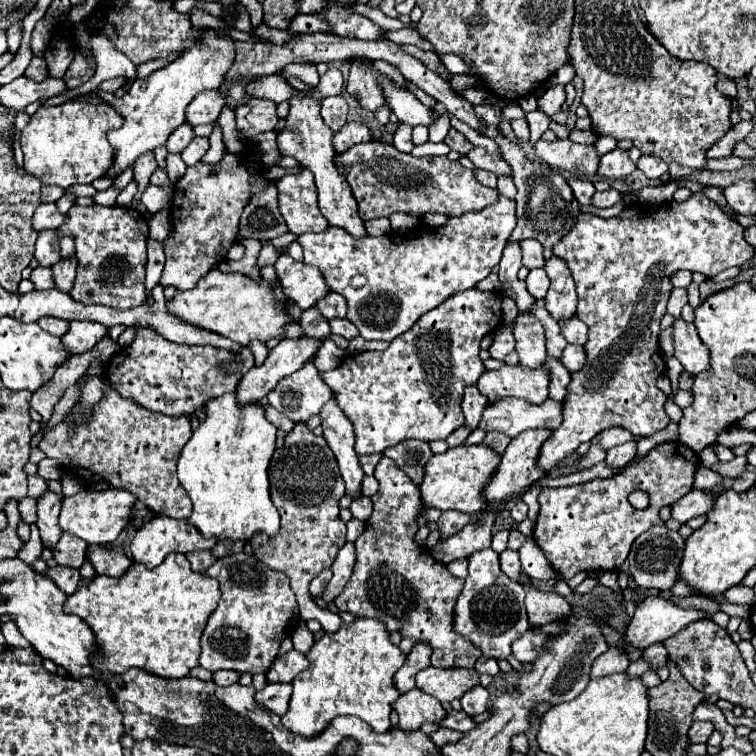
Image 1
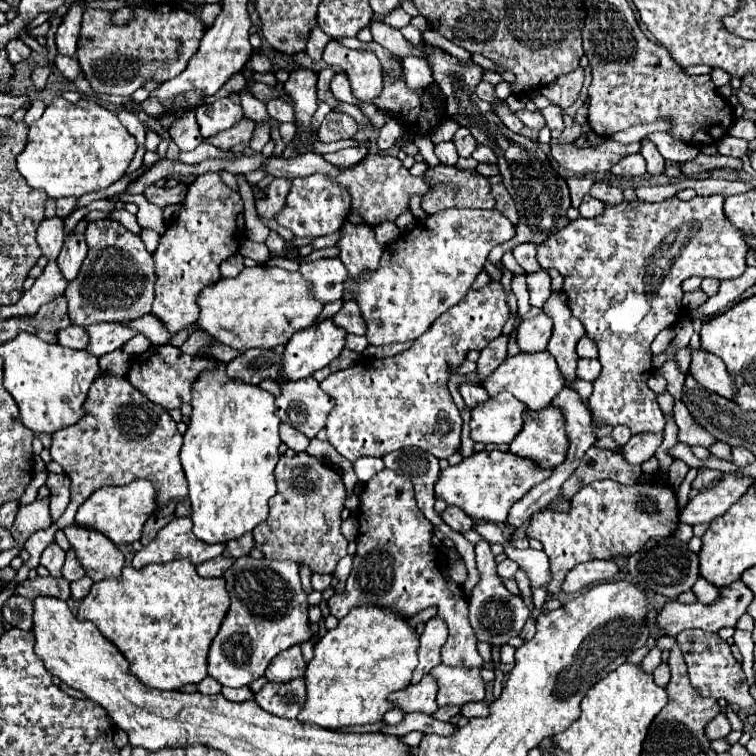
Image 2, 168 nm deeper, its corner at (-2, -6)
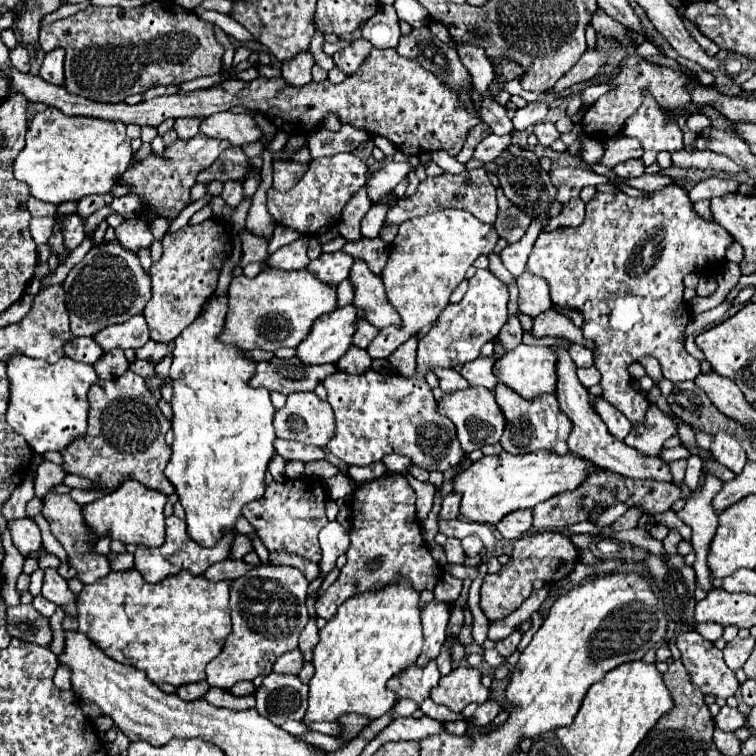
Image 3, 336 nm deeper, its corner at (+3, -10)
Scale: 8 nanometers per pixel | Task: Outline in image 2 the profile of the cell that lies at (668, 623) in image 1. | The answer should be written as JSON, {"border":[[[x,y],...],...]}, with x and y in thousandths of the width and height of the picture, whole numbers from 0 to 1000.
{"border":[[[974,769],[974,771],[966,771],[963,776],[955,776],[952,779],[952,792],[947,798],[942,798],[942,800],[931,800],[931,798],[902,800],[897,795],[881,798],[881,803],[870,813],[870,827],[881,840],[889,840],[889,843],[894,843],[897,837],[902,837],[907,832],[929,832],[929,835],[947,837],[955,829],[974,829],[976,819],[987,811],[995,792],[997,792],[995,782],[981,769]]]}

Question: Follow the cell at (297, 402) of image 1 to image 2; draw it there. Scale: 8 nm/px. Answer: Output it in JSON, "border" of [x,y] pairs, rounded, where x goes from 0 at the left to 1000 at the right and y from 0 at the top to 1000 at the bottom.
{"border":[[[415,499],[373,507],[373,522],[365,525],[365,549],[407,581],[415,581],[431,565],[439,544],[439,525],[431,522]]]}

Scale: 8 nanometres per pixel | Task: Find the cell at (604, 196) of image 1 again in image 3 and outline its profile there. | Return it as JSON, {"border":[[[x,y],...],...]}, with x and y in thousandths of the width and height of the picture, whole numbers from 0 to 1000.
{"border":[[[761,261],[755,263],[739,287],[731,287],[729,295],[724,295],[721,306],[731,306],[734,300],[766,300],[774,290],[774,269],[769,261]]]}

